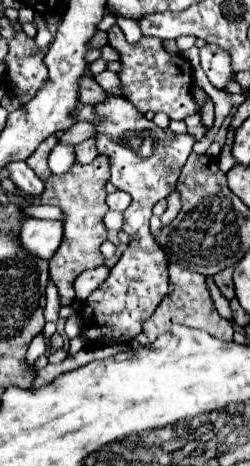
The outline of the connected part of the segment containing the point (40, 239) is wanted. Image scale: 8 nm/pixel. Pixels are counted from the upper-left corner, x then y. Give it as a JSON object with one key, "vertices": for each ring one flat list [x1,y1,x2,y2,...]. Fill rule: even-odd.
{"vertices":[[27,218,21,226,19,240,29,252,49,260,63,238,63,222,60,220],[59,238,59,240,57,240]]}

